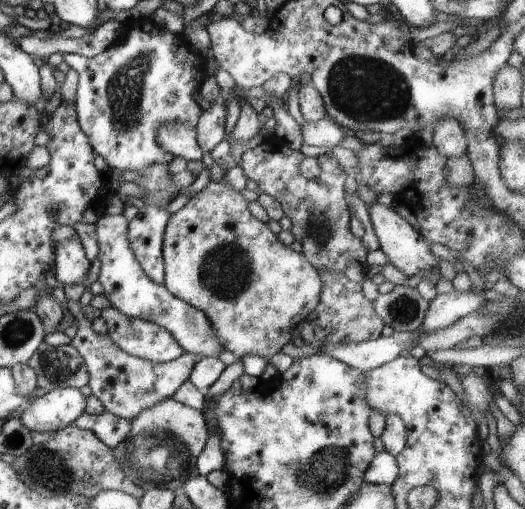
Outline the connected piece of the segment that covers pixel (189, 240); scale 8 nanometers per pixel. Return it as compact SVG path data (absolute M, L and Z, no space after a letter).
M220 171L224 176L221 182L210 181L202 191L191 196L188 203L174 213L166 225L163 234L163 261L165 264L165 279L163 285L180 300L191 304L193 307L199 308L210 319L214 332L220 341L220 344L226 350L230 350L236 357L242 357L246 354L262 356L267 360L272 356L281 352L282 348L293 340L295 330L299 324L306 319L309 312L314 311L319 303L319 296L322 290L322 283L316 268L312 266L302 253L297 253L290 246L284 245L275 232L270 227L256 219L250 211L248 211L248 201L234 190L231 184L225 179L225 171Z

